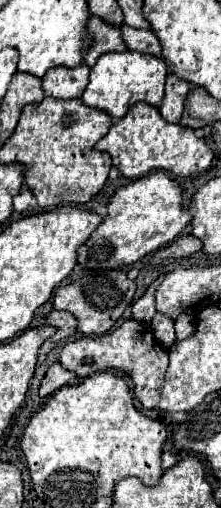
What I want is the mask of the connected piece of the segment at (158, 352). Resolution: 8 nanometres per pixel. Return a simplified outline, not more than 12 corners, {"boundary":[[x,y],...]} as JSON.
{"boundary":[[125,320],[67,342],[59,358],[81,378],[129,376],[157,408],[169,354],[151,328]]}

